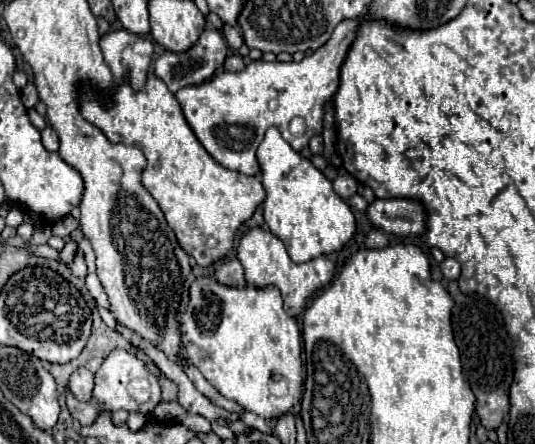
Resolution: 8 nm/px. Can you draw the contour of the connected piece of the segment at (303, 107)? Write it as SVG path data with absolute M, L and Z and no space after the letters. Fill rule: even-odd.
M344 19L334 29L332 37L320 49L316 49L312 55L306 55L302 61L288 61L288 63L282 63L282 61L268 63L268 61L262 61L262 59L260 61L252 61L250 65L246 65L238 73L224 71L224 73L216 75L208 83L202 83L198 87L184 87L184 89L180 89L178 93L174 93L174 97L180 101L184 117L190 123L192 131L196 133L198 141L204 145L204 149L218 163L222 163L228 169L240 171L244 175L258 175L260 173L260 165L258 165L258 159L256 159L256 149L258 149L260 141L264 139L264 133L266 133L268 127L278 127L282 131L282 137L298 153L308 145L308 141L314 135L322 133L326 103L334 101L334 93L338 91L338 85L340 85L340 67L342 67L342 63L346 59L346 53L348 53L350 45L356 39L358 27L360 27L360 21L356 21L356 19ZM292 117L304 117L306 119L308 131L306 131L304 137L294 137L288 131L288 123L290 123Z

